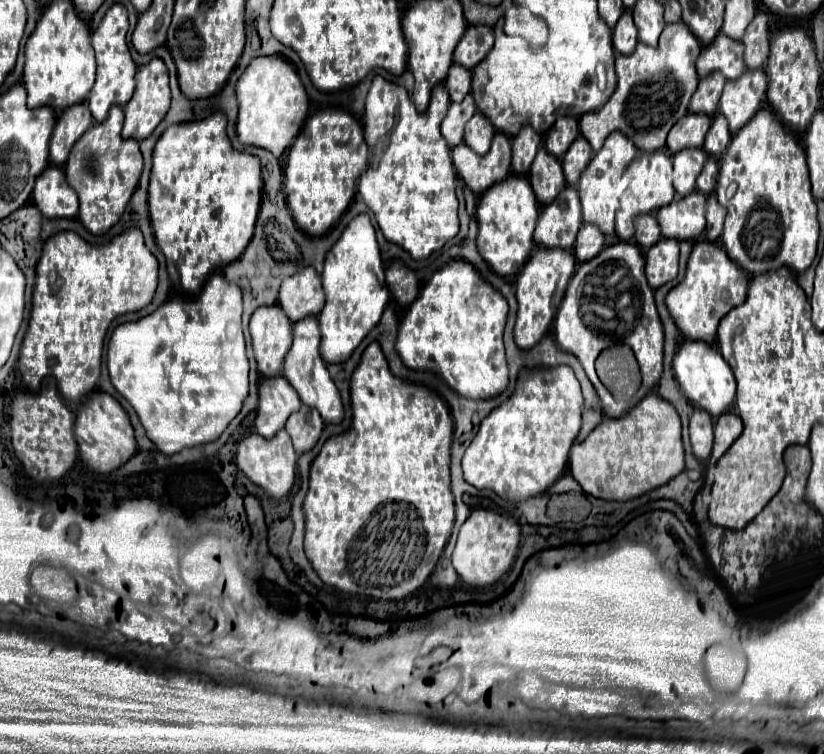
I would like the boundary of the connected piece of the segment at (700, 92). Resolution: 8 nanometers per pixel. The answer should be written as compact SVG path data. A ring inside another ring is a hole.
M713 72L705 78L699 80L697 90L691 98L689 110L691 112L705 112L705 114L715 114L719 108L719 98L725 86L725 78L719 72Z

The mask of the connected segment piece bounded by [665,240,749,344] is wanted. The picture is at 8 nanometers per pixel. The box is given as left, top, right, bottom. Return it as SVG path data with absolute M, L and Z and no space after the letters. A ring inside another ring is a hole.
M699 240L691 250L683 280L669 290L665 300L669 312L673 314L685 338L705 340L713 344L719 320L723 318L725 312L729 312L731 308L739 306L745 300L747 284L749 284L747 272L741 270L741 266L737 266L737 262L733 262L717 242Z

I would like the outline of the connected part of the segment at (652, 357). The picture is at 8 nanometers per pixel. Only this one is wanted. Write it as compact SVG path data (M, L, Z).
M617 242L611 246L605 246L595 258L581 262L567 286L565 298L561 302L561 308L555 318L555 340L561 346L561 350L575 354L589 380L593 382L601 406L607 416L623 416L629 408L633 408L637 402L617 402L609 394L609 390L603 388L597 372L595 372L595 358L605 346L627 342L639 362L643 384L637 394L647 394L655 388L659 376L661 376L661 364L663 364L663 324L655 306L655 296L651 286L645 282L643 274L645 256L641 248L635 242Z

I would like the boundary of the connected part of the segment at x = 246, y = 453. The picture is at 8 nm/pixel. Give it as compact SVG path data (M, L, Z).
M279 430L273 438L263 438L257 432L247 434L237 444L235 462L237 462L239 470L243 470L255 484L259 484L267 494L271 494L275 498L285 496L291 490L293 482L295 482L297 452L295 452L293 442L291 442L291 438L289 438L289 434L285 430Z

